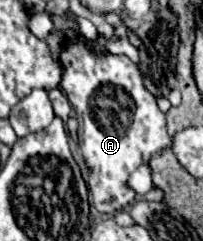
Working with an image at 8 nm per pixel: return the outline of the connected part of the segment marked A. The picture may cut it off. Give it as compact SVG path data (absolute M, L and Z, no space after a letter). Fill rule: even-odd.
M75 37L65 43L59 55L61 67L63 67L63 77L61 77L61 91L65 91L69 103L75 109L77 121L79 121L79 147L85 157L89 171L89 181L87 187L93 195L93 205L101 213L117 213L131 205L135 201L135 193L125 185L129 173L133 173L139 165L149 163L153 155L157 155L161 149L169 147L171 137L167 135L167 125L165 125L165 113L157 107L155 97L143 87L141 73L137 65L125 57L125 55L111 55L111 53L95 53L91 45Z

